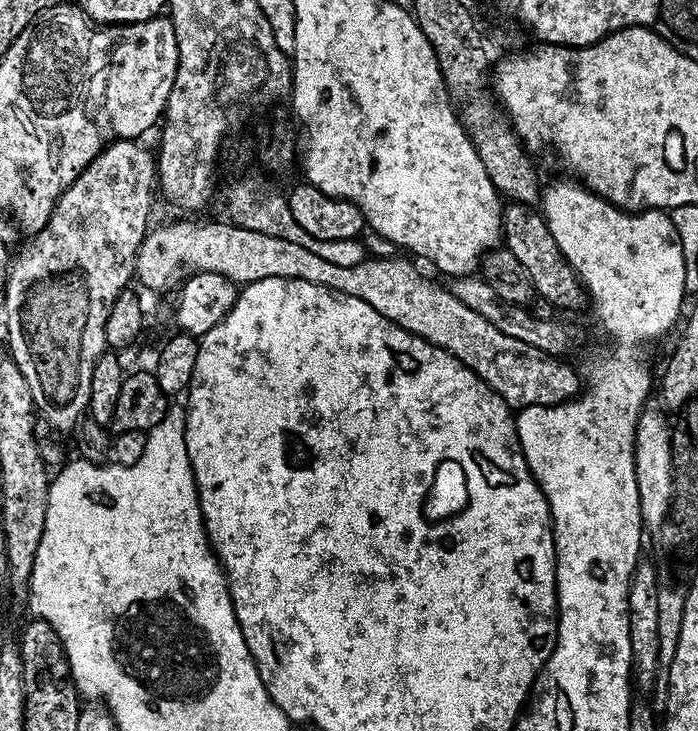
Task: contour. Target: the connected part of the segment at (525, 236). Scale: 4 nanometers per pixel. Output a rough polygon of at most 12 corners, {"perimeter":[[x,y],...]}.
{"perimeter":[[535,207],[503,209],[502,244],[539,299],[580,308],[586,293]]}

